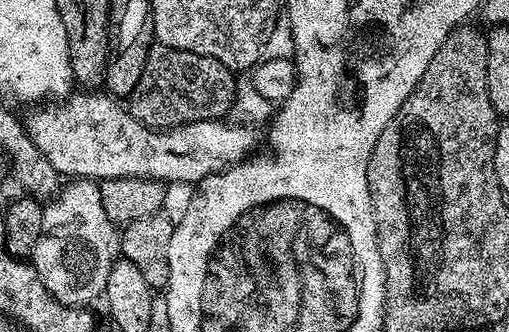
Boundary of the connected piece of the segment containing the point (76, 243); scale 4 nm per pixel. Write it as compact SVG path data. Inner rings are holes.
M86 178L64 183L57 195L46 201L41 234L34 249L33 267L45 290L61 304L91 306L106 293L109 270L116 259L117 225L105 214L105 206L101 206L98 183Z

